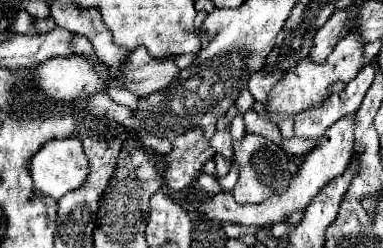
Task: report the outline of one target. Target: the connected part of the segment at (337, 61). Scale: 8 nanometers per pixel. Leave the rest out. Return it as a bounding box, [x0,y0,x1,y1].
[266,31,364,123]

